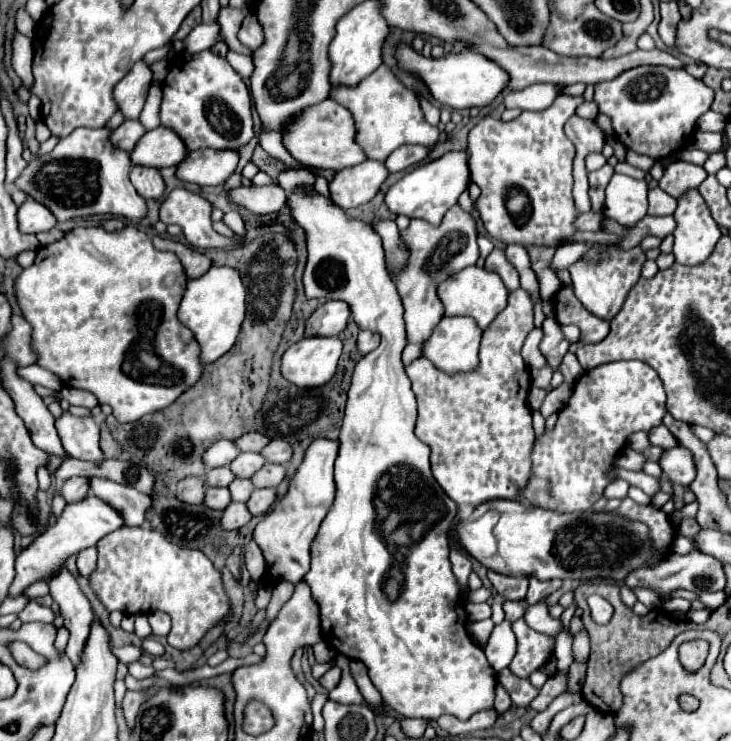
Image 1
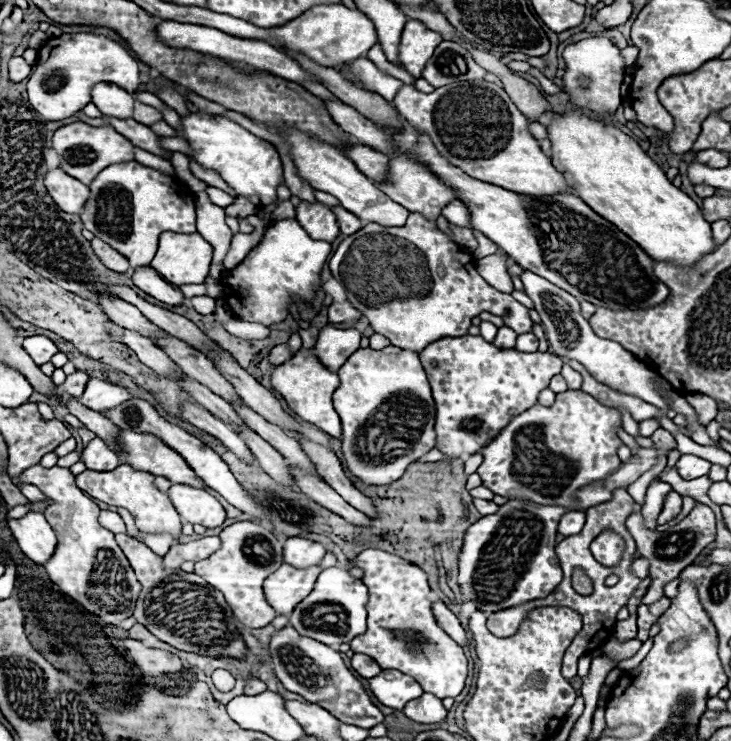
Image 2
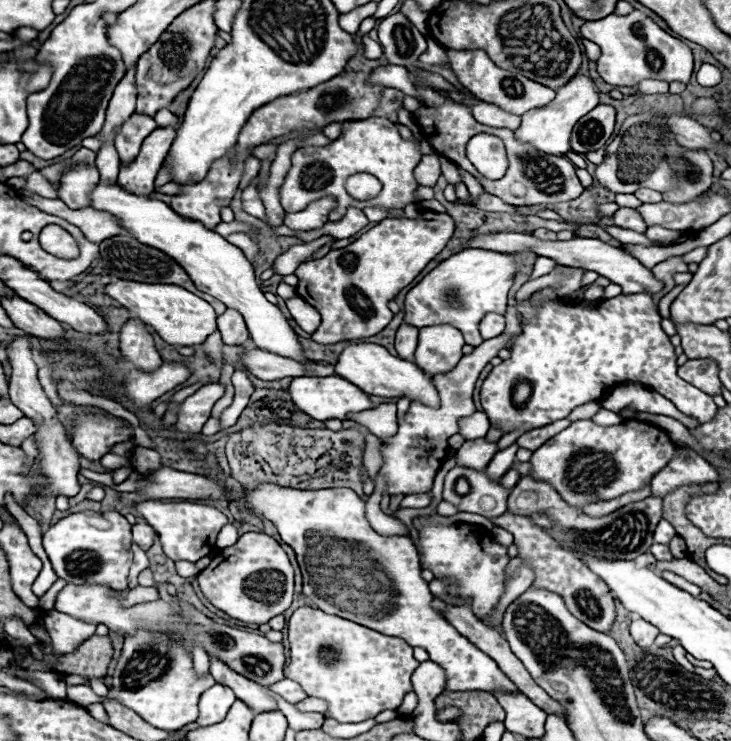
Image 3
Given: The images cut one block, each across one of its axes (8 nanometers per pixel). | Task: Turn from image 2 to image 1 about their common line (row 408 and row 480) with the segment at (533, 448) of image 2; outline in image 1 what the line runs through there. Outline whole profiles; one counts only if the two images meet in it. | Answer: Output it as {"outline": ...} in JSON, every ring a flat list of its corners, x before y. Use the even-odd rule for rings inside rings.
{"outline":[[626,360,626,362,602,364,584,372,578,378,568,404,560,410,554,430,544,430,544,434,534,440,534,448,530,456,532,472,526,490,522,490,520,496,534,506,550,508,558,512,590,510,594,502,602,498,604,488,616,480,614,462,620,450,626,446,628,436,638,430,650,430,660,426,664,414,666,414,666,392,656,370,650,368,648,364]]}

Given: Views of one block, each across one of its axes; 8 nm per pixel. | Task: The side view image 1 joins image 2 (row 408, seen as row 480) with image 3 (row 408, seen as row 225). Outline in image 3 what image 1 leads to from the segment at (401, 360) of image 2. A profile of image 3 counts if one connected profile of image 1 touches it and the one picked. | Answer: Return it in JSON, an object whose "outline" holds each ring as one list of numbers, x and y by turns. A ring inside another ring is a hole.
{"outline":[[298,376,290,382,288,394,290,394,292,402,298,406,298,410,302,410,304,414,308,414,314,420,328,420,328,418,346,420,348,412,362,412,362,410,372,408,372,402,368,400,368,394,358,390,358,386,354,386,352,382,348,382,340,376,326,376,326,378]]}

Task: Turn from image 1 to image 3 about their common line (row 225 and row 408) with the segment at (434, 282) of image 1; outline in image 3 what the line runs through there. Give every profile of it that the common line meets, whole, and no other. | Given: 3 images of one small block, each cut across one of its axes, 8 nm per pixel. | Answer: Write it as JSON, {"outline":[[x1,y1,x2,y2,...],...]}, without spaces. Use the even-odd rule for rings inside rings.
{"outline":[[502,334,498,338,484,340,480,346,474,348,472,354,462,356,462,360,458,362,458,366,452,372,432,376,432,382,440,394,440,400,442,400,442,408,434,410,434,408,428,408,420,402,412,402,406,416,398,420,398,434,392,436,390,440,382,440,384,464,382,464,378,478,376,478,376,490,369,497,365,506,365,516,376,532,380,532,380,534,404,534,404,536,408,534,405,525,399,520,379,511,382,492,388,490,388,494,420,494,420,492,428,492,432,488,434,476,436,476,438,468,442,466,446,452,448,452,448,438,458,434,458,420,462,416,470,416,472,412,476,412,474,402,472,402,472,394,474,394,474,386,476,386,480,372,486,368,486,364,492,358,498,356,498,352,502,348,510,348,512,338,514,336]]}

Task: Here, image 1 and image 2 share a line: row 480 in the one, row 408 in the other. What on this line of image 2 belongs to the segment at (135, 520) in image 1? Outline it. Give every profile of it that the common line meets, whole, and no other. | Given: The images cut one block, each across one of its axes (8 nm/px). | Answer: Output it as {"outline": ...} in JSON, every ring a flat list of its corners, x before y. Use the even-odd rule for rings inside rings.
{"outline":[[90,378,90,382,86,384,86,390,80,398,80,402,100,414,124,404,132,400,132,394,128,394,128,390,122,390,120,386,108,382,108,380,100,380,100,378]]}

